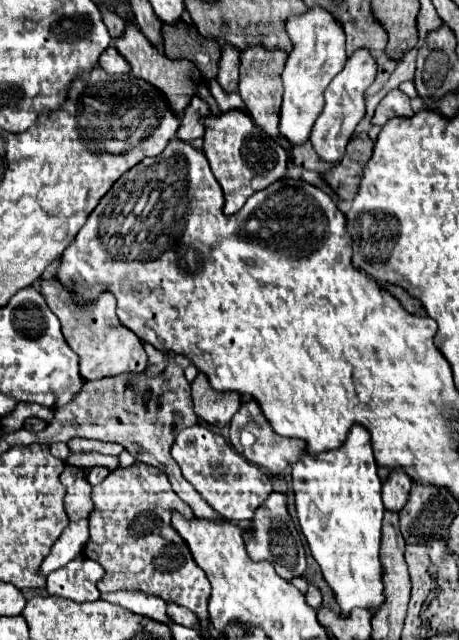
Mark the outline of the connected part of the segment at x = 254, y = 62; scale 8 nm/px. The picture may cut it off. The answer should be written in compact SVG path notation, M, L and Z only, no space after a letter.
M261 46L247 48L239 54L241 66L239 66L239 96L243 98L247 110L253 116L253 122L271 138L279 138L279 142L285 148L291 148L285 140L279 136L279 108L281 108L281 94L283 94L283 82L281 72L287 60L287 54L281 50L265 50Z

